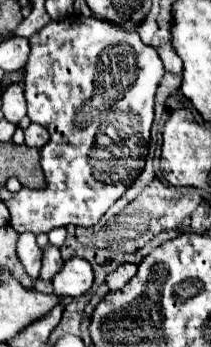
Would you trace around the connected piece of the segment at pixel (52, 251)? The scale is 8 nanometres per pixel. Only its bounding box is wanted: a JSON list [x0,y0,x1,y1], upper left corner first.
[39,245,63,281]

